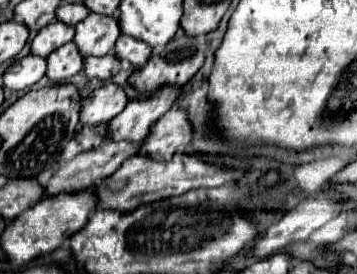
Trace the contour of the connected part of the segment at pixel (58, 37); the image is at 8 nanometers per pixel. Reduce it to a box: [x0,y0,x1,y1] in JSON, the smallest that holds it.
[31,23,75,57]

